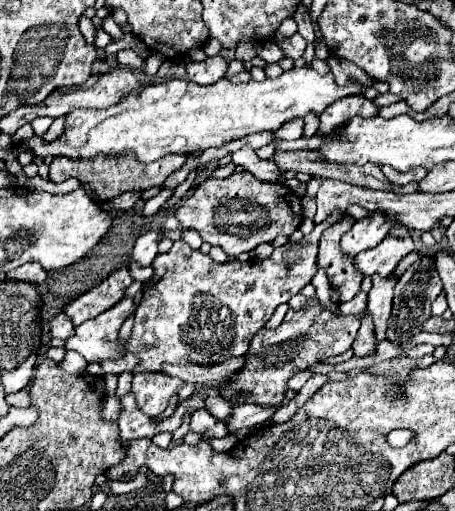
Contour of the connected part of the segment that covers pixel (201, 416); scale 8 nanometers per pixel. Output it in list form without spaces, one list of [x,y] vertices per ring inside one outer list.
[[[199,410],[191,414],[191,430],[197,434],[205,434],[209,438],[225,438],[227,428],[221,420],[211,416],[207,410]]]

